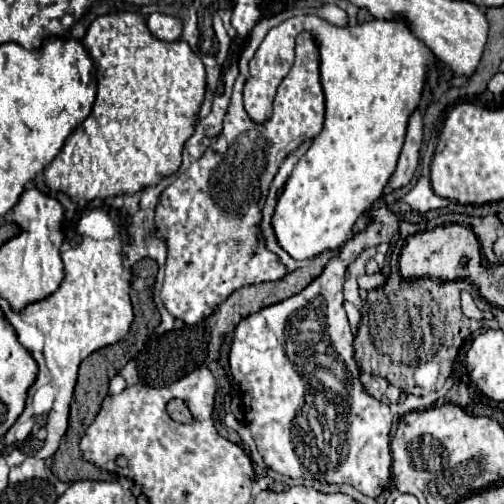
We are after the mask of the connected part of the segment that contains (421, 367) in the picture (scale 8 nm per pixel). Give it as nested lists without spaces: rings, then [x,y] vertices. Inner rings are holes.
[[[392,255],[390,263],[392,273],[388,283],[368,291],[368,299],[362,307],[362,321],[354,341],[356,361],[364,373],[374,371],[406,393],[426,395],[446,383],[464,339],[472,333],[470,319],[460,311],[460,293],[468,291],[484,311],[492,307],[480,297],[472,283],[438,281],[429,277],[404,279],[398,271],[396,255]],[[372,349],[376,349],[374,359]]]

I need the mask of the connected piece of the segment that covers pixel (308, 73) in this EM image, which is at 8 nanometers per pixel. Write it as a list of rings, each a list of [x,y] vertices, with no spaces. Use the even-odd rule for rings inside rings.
[[[338,5],[288,9],[270,19],[262,19],[252,29],[250,41],[240,55],[240,75],[224,115],[222,133],[198,161],[162,191],[156,205],[156,237],[168,247],[160,299],[172,317],[182,319],[188,325],[208,319],[232,291],[252,283],[278,281],[288,273],[280,263],[280,257],[266,249],[258,223],[262,221],[264,199],[280,163],[296,151],[304,139],[318,135],[324,125],[324,91],[320,83],[320,53],[316,39],[308,31],[302,31],[296,37],[296,61],[276,91],[270,119],[254,123],[244,109],[242,91],[250,75],[248,63],[258,51],[264,35],[298,13],[314,13],[338,27],[348,25],[348,13]]]

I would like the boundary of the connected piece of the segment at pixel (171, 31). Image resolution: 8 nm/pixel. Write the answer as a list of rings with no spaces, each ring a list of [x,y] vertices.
[[[152,13],[146,25],[150,33],[160,41],[178,41],[182,33],[182,21],[164,13]]]

